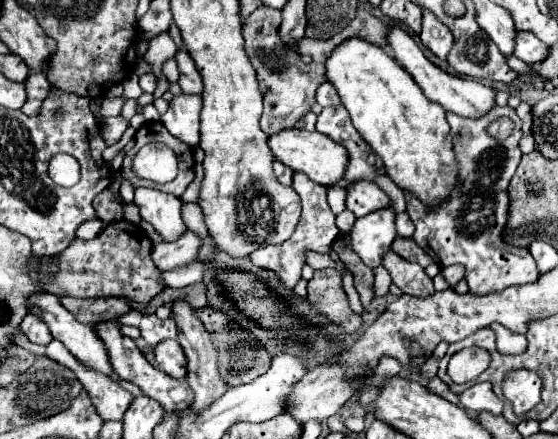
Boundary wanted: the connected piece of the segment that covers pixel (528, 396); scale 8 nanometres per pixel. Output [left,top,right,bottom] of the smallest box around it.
[504,371,542,413]

